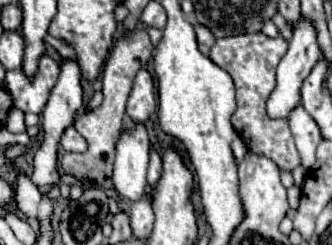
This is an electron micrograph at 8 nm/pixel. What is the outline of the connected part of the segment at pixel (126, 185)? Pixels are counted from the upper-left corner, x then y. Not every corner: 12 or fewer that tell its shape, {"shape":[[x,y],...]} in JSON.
{"shape":[[141,122],[117,142],[113,186],[129,200],[147,184],[149,136]]}

